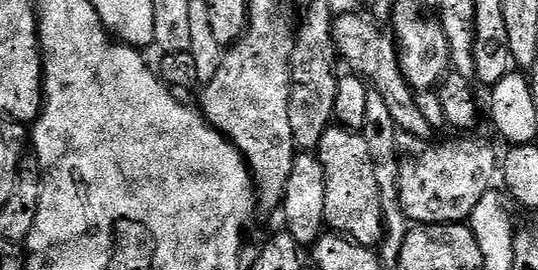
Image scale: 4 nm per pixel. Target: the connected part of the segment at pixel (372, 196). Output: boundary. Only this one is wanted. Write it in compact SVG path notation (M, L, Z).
M330 127L320 140L318 156L326 183L324 220L327 228L358 245L379 246L384 238L384 216L378 182L374 180L374 163L370 159L364 136L343 127Z

